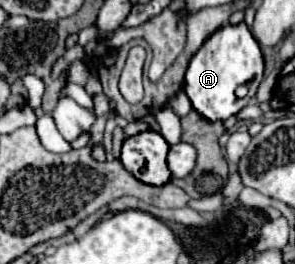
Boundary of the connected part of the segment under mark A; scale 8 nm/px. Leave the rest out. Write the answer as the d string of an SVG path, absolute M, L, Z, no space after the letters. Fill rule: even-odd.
M245 23L239 25L227 25L217 29L203 47L193 55L187 75L185 75L185 93L191 99L193 109L209 119L209 121L225 121L231 115L237 115L249 99L257 93L257 87L263 77L263 55L261 49L251 35L249 27ZM239 85L247 85L249 93L245 99L235 97L235 89Z

